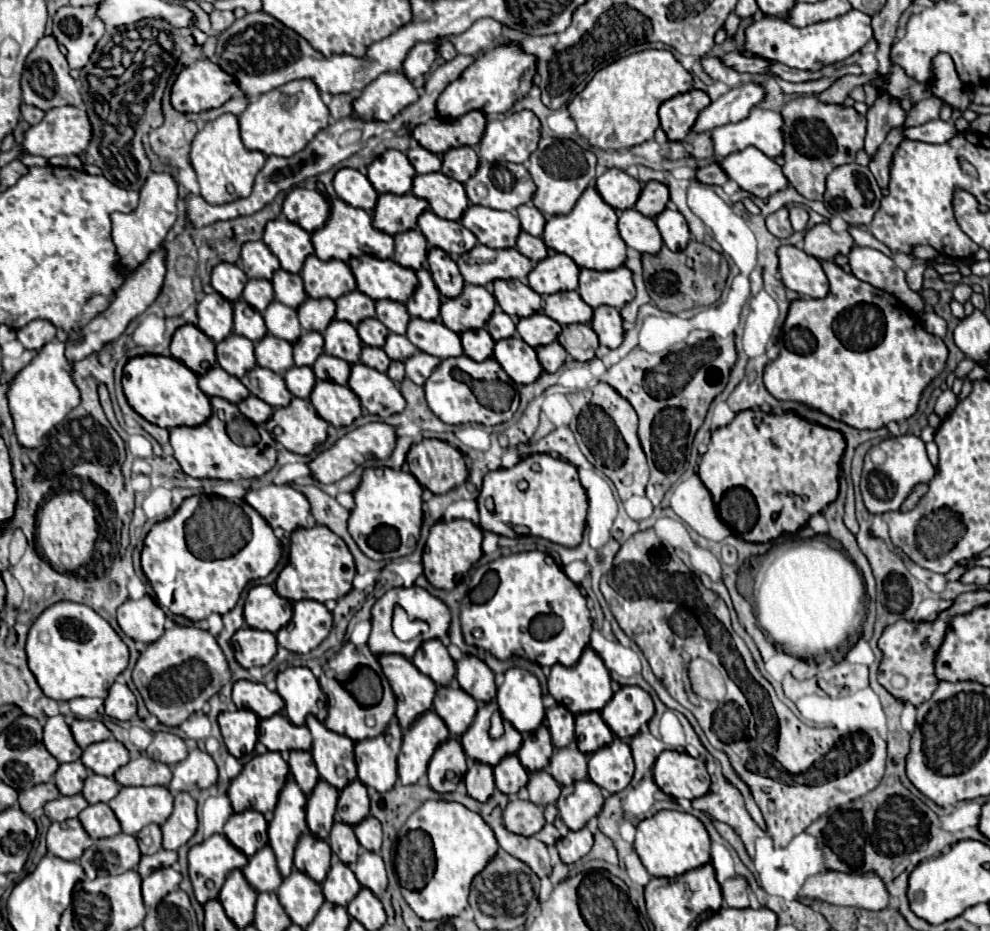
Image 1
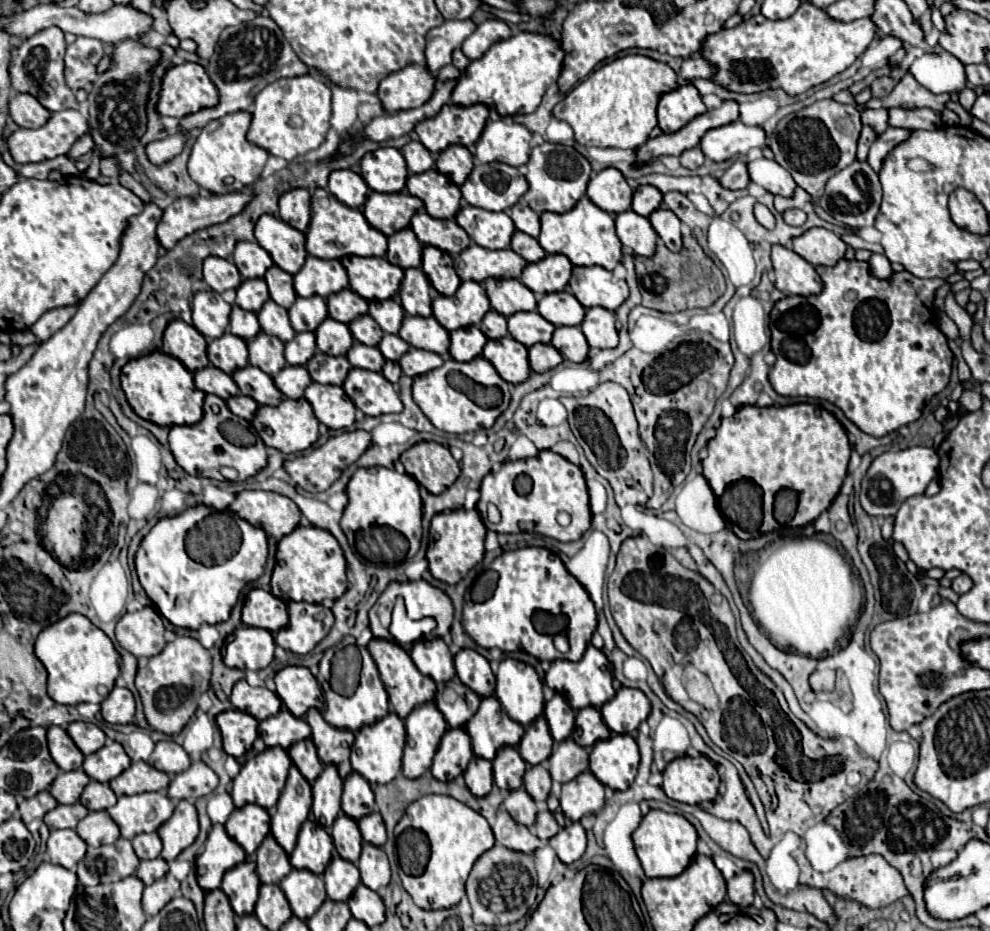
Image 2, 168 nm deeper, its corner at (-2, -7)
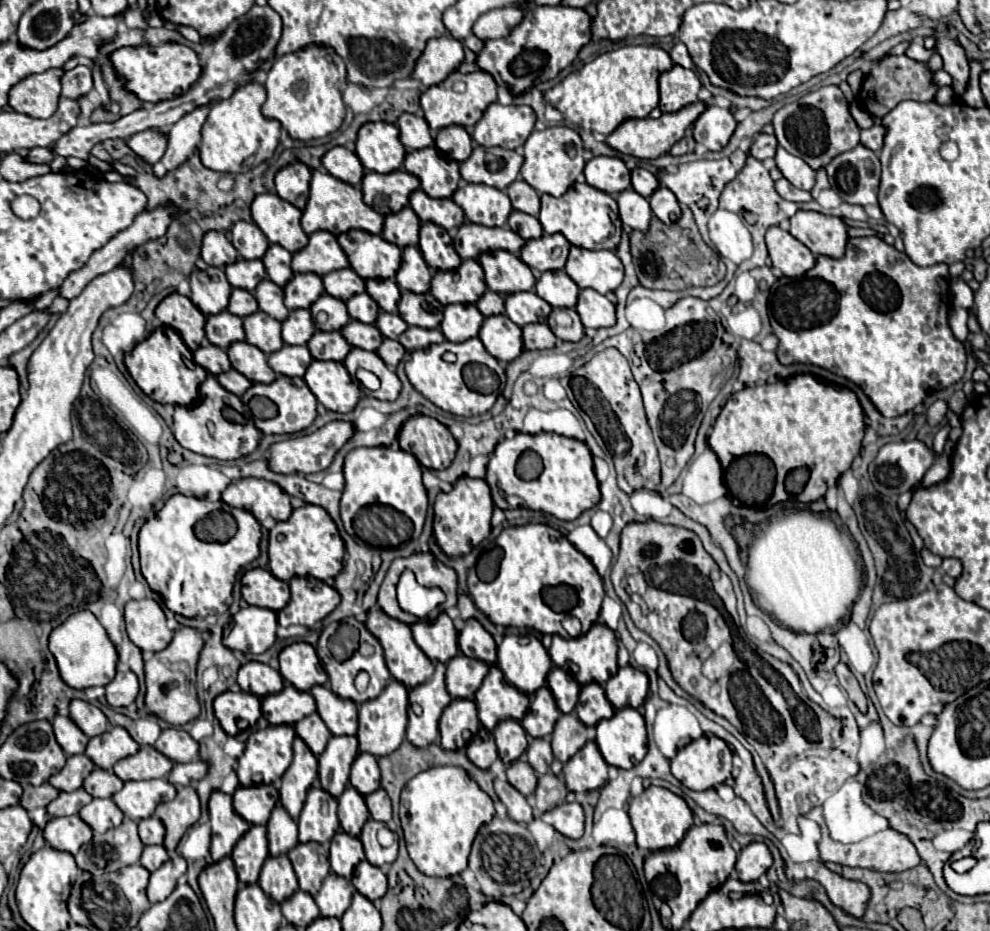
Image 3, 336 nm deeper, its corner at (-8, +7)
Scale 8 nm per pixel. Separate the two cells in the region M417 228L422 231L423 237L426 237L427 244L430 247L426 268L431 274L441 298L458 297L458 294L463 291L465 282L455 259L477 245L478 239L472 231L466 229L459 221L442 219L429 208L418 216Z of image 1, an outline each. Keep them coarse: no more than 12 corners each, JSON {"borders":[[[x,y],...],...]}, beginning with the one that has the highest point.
{"borders":[[[429,208],[417,228],[453,259],[479,242],[462,223]],[[429,248],[427,270],[441,298],[462,293],[455,259]]]}

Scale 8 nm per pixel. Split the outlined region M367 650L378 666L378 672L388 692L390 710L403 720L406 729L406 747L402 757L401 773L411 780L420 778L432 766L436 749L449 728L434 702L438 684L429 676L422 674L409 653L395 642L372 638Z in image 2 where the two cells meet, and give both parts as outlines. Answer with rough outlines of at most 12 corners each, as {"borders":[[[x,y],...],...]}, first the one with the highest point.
{"borders":[[[372,638],[367,650],[405,720],[434,701],[438,684],[403,646]],[[434,701],[403,722],[401,773],[414,780],[432,766],[449,727]]]}

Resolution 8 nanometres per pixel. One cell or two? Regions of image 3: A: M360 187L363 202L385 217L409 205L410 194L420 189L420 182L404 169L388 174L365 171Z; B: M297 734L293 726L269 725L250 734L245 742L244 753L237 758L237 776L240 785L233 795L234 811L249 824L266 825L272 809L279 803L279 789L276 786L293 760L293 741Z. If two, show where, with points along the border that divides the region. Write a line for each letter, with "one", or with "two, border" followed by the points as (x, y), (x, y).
A: one
B: two, border (275, 784), (257, 785), (240, 785)

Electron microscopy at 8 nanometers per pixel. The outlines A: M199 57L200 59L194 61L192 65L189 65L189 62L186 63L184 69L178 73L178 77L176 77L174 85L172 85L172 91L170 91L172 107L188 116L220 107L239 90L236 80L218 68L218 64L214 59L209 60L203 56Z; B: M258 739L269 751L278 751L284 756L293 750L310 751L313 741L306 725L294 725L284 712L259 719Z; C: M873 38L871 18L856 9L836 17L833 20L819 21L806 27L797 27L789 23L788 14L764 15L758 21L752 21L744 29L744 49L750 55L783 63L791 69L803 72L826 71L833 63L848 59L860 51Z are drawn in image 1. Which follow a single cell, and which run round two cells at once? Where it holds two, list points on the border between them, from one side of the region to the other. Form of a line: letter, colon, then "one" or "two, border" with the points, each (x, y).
A: one
B: one
C: one

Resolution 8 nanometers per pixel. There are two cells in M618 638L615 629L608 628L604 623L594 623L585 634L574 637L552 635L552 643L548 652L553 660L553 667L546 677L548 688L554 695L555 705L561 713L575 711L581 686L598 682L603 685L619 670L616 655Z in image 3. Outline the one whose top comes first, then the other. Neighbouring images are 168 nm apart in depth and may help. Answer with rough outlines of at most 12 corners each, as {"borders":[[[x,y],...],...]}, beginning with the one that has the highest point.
{"borders":[[[615,629],[552,635],[548,652],[585,686],[619,670]],[[553,665],[546,682],[561,713],[575,711],[581,685]]]}

